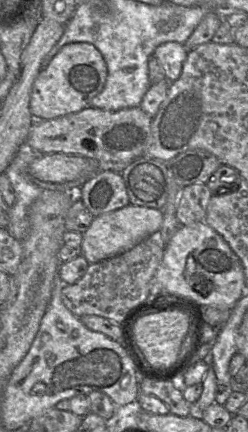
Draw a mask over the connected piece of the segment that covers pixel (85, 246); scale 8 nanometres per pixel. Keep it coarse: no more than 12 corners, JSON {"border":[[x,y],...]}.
{"border":[[128,204],[94,217],[80,254],[95,264],[159,231],[160,209]]}

